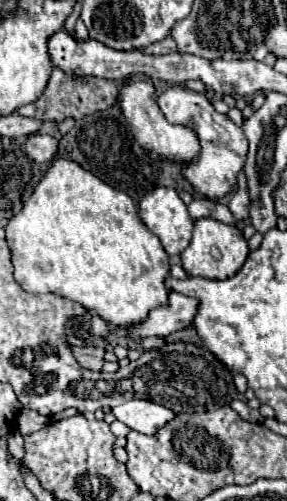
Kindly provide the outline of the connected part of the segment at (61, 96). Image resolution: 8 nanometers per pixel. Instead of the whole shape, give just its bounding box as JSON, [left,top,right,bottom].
[17,68,119,122]

